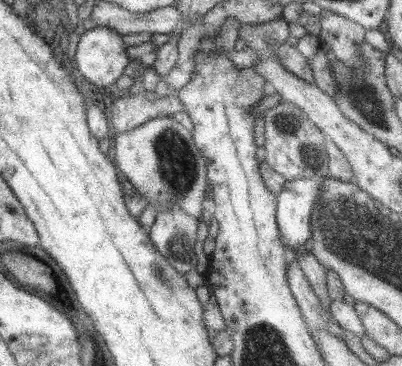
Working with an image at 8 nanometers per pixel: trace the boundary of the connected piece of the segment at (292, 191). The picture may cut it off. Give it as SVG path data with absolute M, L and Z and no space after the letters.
M299 178L291 182L285 181L280 193L276 195L276 225L279 231L279 238L281 244L286 248L302 249L303 243L309 240L310 234L310 220L309 215L313 201L319 194L319 183L317 179L313 178Z

